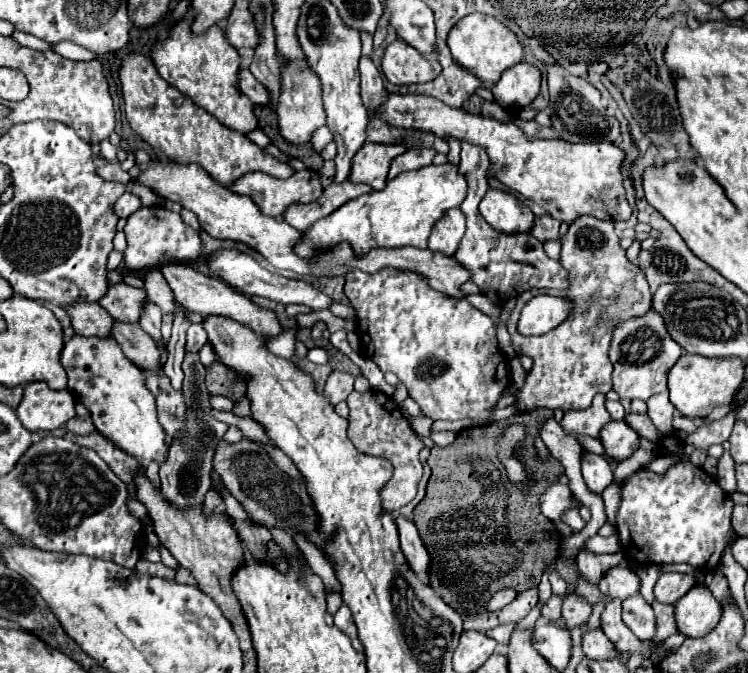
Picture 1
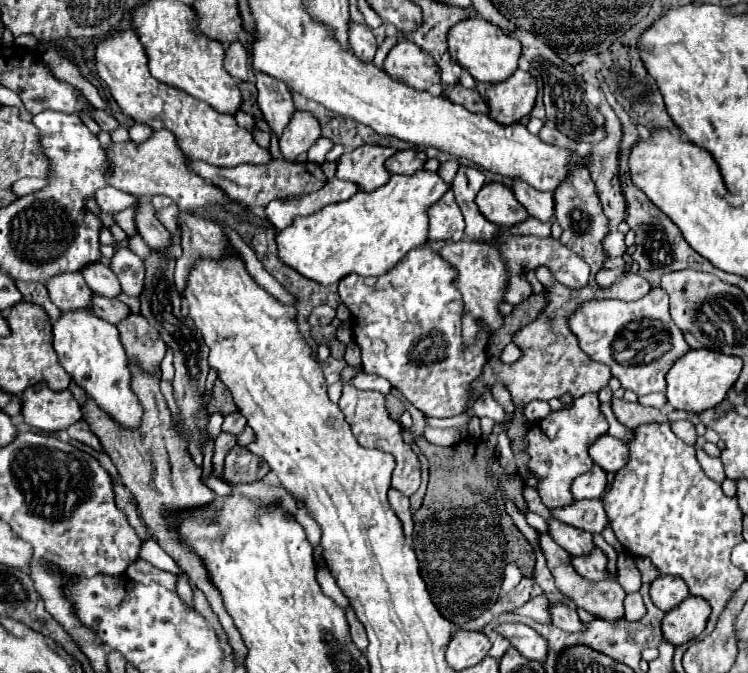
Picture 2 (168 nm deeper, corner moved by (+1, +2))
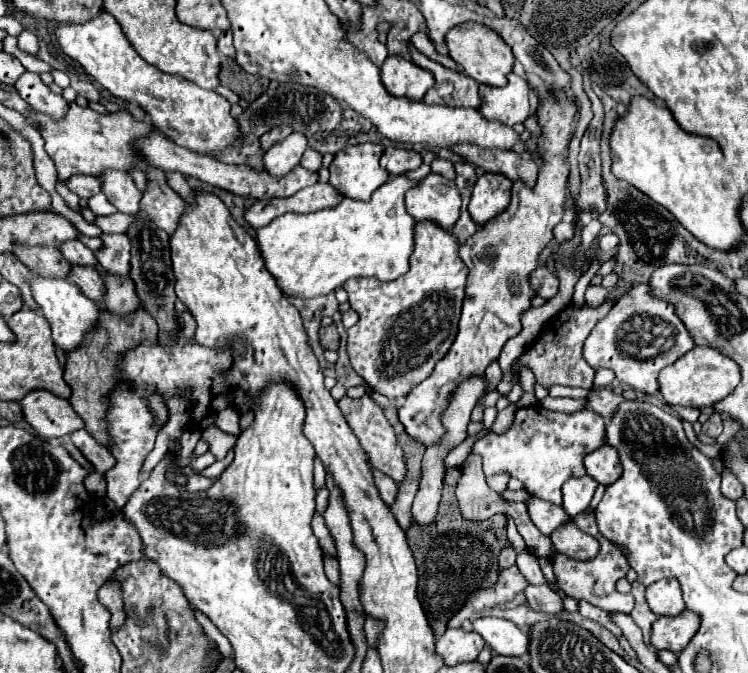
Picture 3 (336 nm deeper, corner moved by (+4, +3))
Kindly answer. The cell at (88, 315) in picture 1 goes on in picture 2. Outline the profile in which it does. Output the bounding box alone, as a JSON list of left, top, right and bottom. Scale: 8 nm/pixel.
[47,273,91,309]

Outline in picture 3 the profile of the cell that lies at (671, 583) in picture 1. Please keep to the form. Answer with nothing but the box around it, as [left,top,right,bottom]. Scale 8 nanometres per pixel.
[646,578,684,616]

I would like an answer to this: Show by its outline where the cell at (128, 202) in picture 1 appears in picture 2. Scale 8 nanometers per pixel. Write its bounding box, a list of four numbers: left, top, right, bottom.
[95,187,135,215]

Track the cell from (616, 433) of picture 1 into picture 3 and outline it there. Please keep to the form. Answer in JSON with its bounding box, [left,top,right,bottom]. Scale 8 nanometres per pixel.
[584,444,622,484]

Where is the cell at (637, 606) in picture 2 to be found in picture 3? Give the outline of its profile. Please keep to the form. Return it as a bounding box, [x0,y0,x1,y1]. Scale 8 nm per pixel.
[552,514,634,614]

